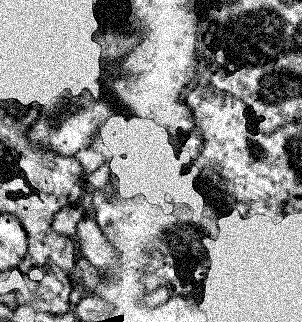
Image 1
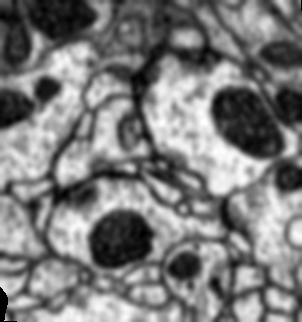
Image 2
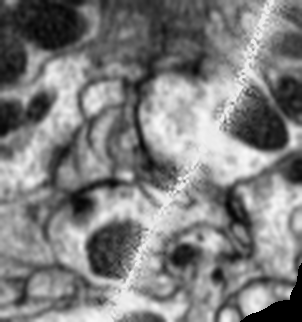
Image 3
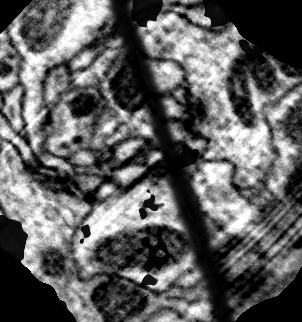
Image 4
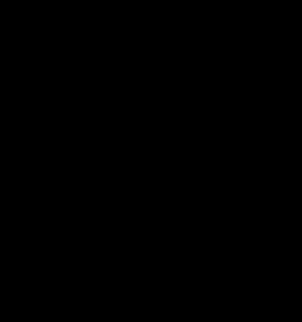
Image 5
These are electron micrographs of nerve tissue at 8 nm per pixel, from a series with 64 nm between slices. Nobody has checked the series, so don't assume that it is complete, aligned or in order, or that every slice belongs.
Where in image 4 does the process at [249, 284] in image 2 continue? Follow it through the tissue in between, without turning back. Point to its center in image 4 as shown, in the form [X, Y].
[11, 108]

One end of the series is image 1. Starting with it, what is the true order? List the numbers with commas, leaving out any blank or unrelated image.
1, 4, 3, 2

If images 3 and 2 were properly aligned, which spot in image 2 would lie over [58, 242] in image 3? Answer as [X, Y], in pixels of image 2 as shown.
[62, 233]

